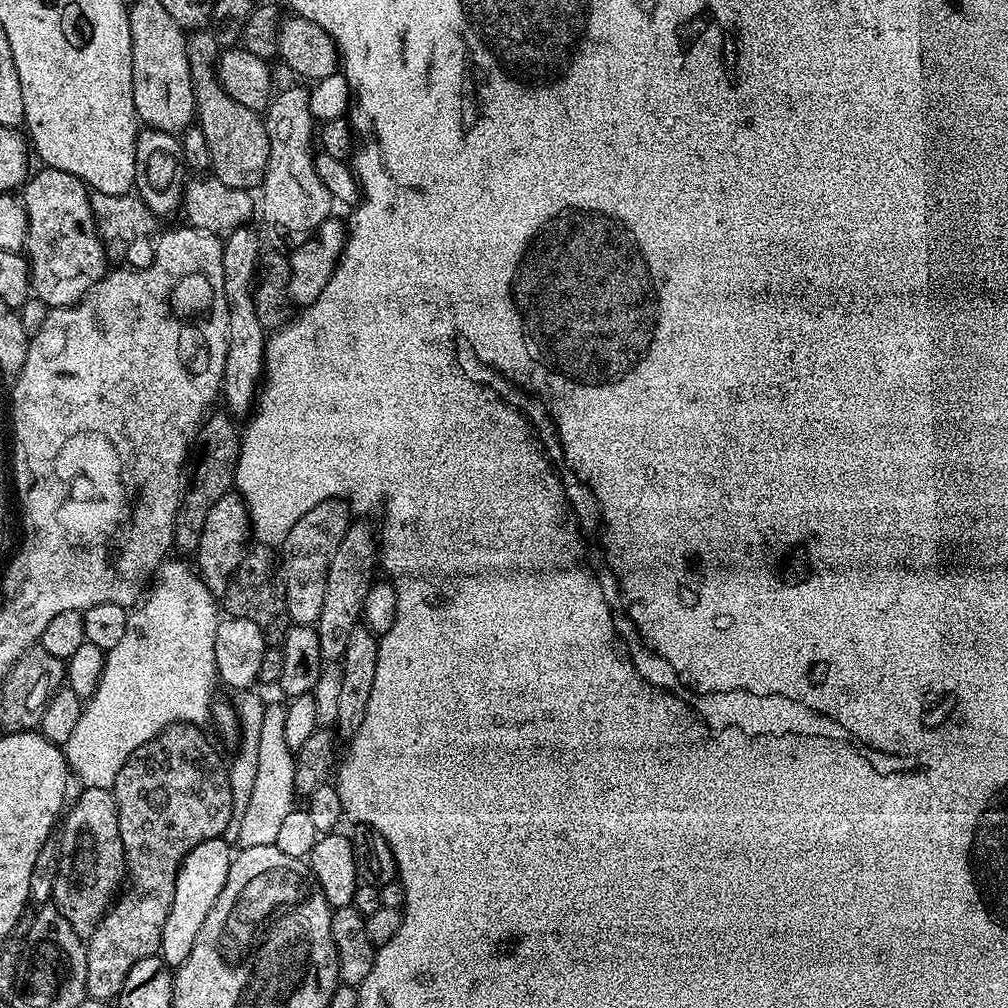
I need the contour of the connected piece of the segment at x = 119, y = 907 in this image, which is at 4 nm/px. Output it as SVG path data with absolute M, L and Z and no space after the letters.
M169 724L167 728L163 728L157 736L141 746L132 755L128 761L122 766L122 770L118 770L118 778L112 783L111 793L116 799L118 806L118 830L122 834L122 846L124 847L124 859L126 861L126 876L130 883L124 891L119 893L118 899L113 903L112 907L104 913L104 917L98 922L98 926L93 930L92 935L87 937L86 947L86 990L88 996L94 1000L115 1001L122 990L122 982L126 982L126 974L130 974L130 970L134 970L134 966L138 966L138 962L142 962L142 958L150 958L157 955L160 951L160 939L162 938L162 926L166 926L166 914L170 914L170 906L174 902L174 886L176 885L176 875L180 869L180 864L186 858L186 854L190 854L190 850L194 850L194 846L198 846L207 840L219 840L225 835L224 831L234 820L234 813L229 809L229 799L232 795L230 786L224 784L223 773L220 773L219 764L214 760L218 755L211 755L204 749L204 740L200 739L198 730L192 724Z

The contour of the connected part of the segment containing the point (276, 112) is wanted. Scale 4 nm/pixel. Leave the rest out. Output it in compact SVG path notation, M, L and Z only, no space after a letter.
M284 88L275 93L271 104L268 105L263 113L262 119L266 126L266 134L272 149L270 150L270 158L268 165L264 171L264 183L262 191L258 196L258 208L264 211L264 216L272 224L277 224L280 228L285 228L288 232L304 232L307 228L316 230L325 220L333 215L332 207L334 201L332 195L326 190L326 186L322 186L322 182L316 173L316 165L314 163L314 128L312 132L312 124L314 117L308 108L309 89L305 88Z

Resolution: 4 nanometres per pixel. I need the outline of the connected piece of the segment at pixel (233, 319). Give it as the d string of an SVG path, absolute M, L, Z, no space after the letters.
M248 226L233 228L222 240L222 274L228 303L228 353L222 381L222 404L224 400L223 407L232 414L248 414L253 411L264 374L266 329L258 322L258 314L254 310L252 290L254 277L258 272L258 251L256 252L256 236L250 229Z

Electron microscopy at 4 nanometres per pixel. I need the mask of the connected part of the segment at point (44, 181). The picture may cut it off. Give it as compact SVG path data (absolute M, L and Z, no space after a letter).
M47 166L39 170L41 172L33 171L29 175L22 188L22 199L28 219L26 245L28 274L32 280L32 292L35 299L48 305L49 309L66 308L70 304L78 304L80 299L106 275L104 243L92 214L88 185L74 178L74 174L66 174L66 170L54 170Z

